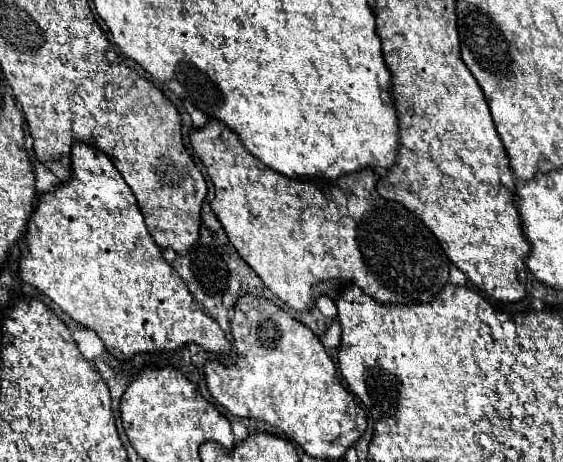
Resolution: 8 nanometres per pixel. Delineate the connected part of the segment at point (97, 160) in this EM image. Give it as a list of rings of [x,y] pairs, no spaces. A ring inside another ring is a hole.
[[[74,142],[70,160],[70,180],[56,186],[56,190],[40,194],[28,220],[22,256],[18,262],[22,281],[46,294],[72,320],[92,328],[102,338],[106,350],[118,360],[130,360],[138,352],[178,350],[190,342],[208,352],[228,354],[230,342],[218,322],[198,308],[188,286],[164,260],[162,248],[148,234],[144,216],[130,186],[114,168],[112,160],[86,142]]]

